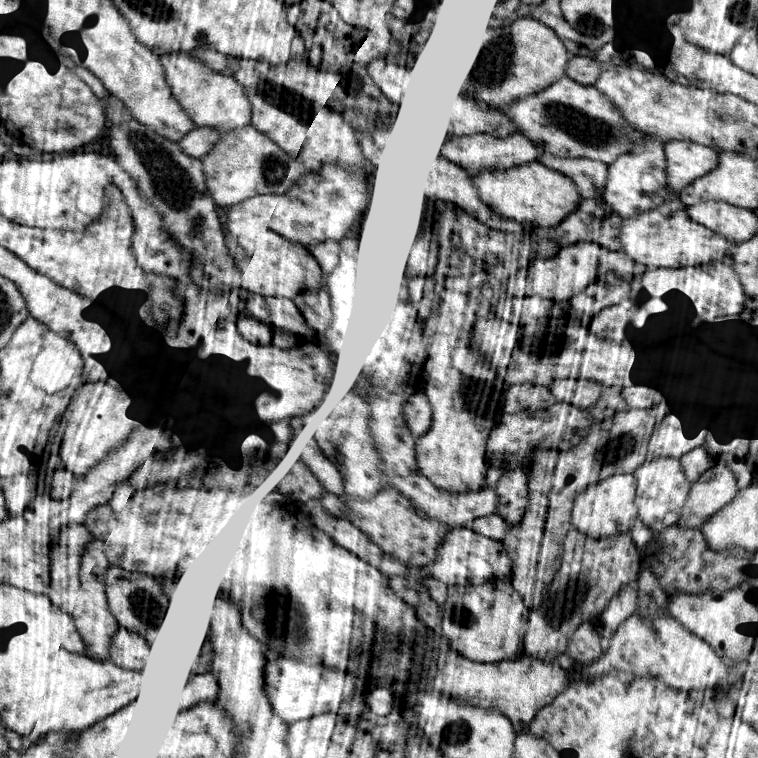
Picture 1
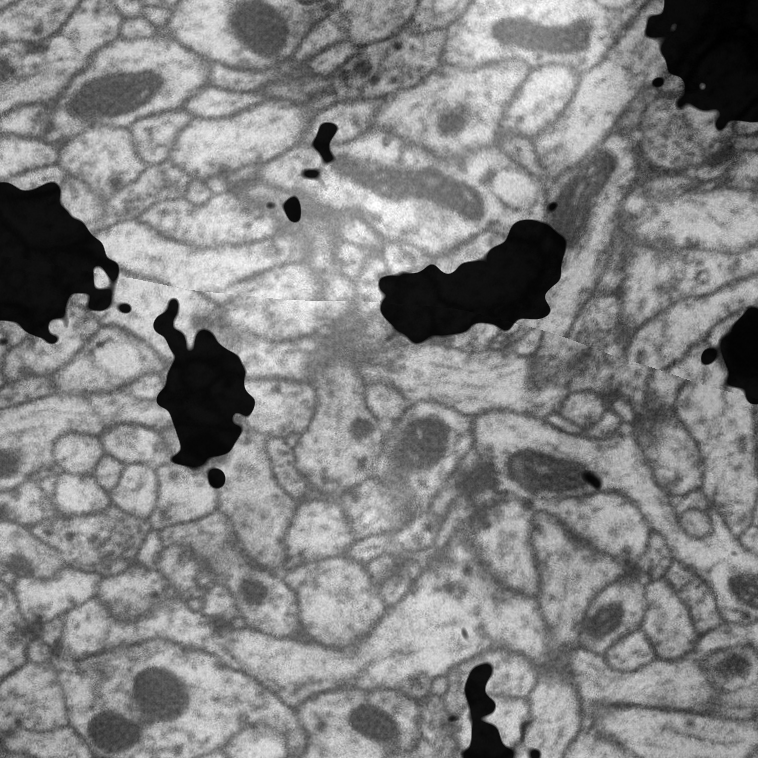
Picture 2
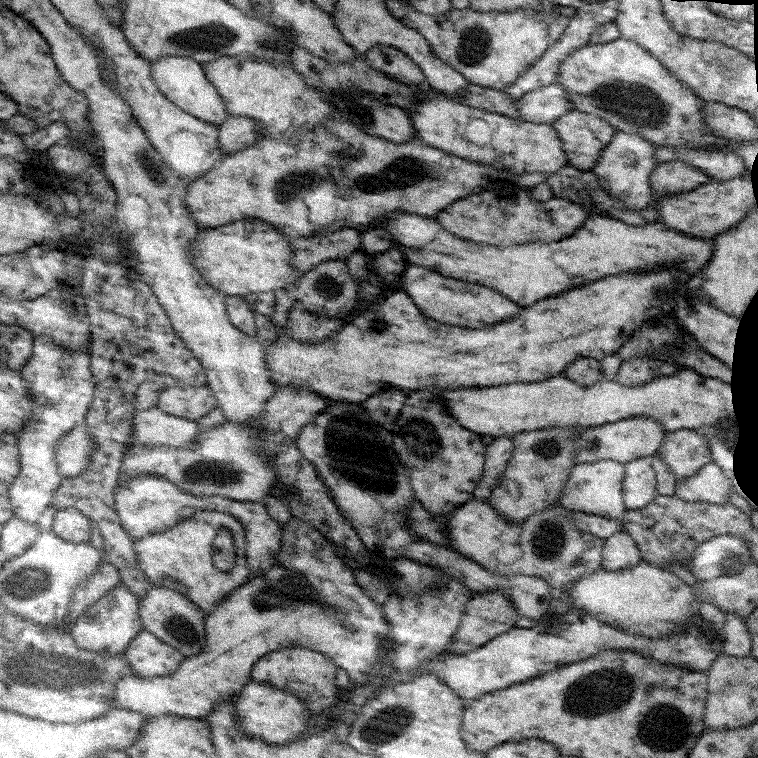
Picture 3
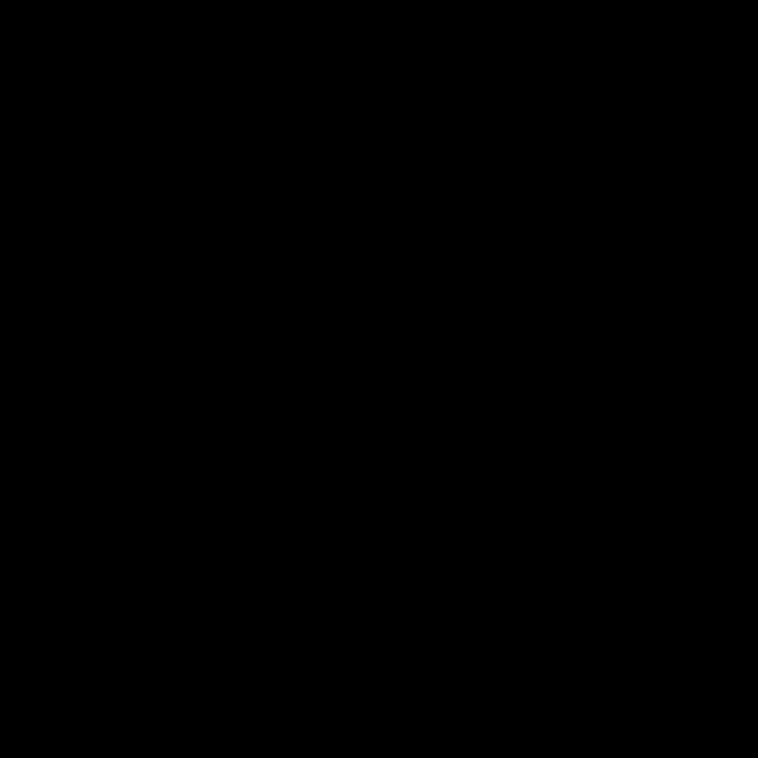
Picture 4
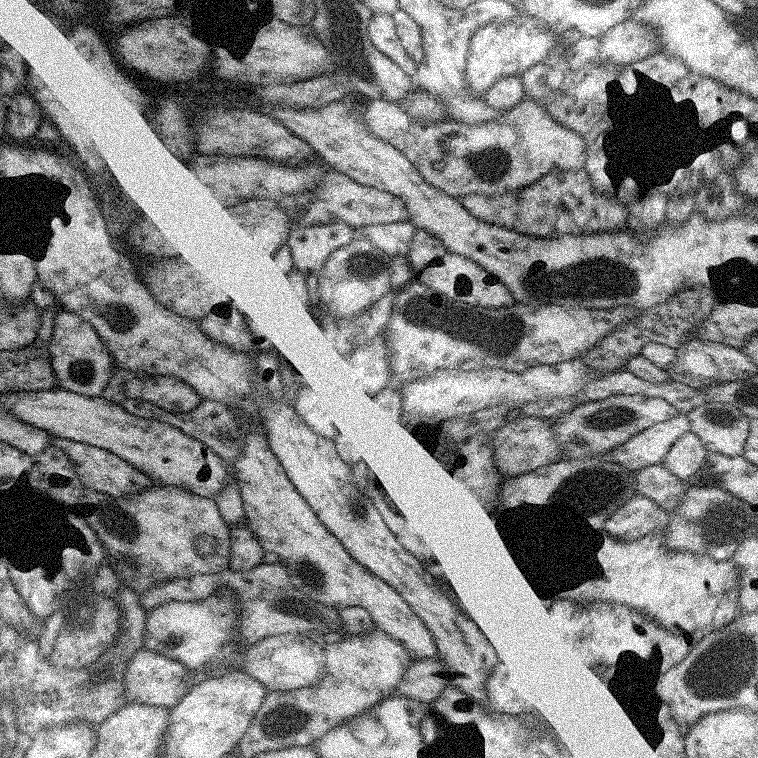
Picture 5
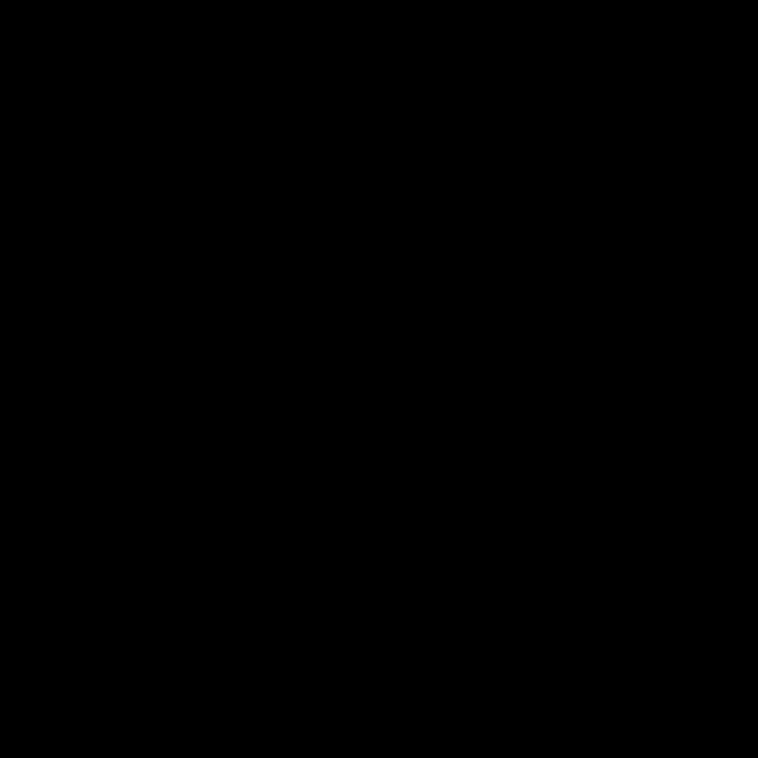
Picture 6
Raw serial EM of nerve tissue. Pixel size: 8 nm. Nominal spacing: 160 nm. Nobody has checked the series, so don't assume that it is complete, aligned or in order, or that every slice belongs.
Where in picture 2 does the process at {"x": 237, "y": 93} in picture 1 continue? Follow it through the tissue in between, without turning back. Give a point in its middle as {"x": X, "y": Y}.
{"x": 549, "y": 89}

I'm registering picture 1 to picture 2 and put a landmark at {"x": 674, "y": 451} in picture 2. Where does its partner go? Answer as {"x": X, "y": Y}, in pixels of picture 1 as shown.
{"x": 75, "y": 414}

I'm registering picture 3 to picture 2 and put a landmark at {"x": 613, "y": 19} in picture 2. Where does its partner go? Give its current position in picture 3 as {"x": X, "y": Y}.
{"x": 137, "y": 11}

